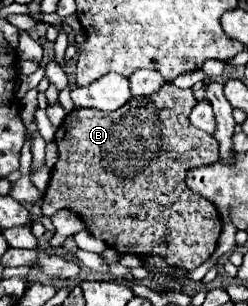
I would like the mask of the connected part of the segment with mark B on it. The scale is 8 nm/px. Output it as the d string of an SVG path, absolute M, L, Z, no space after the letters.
M168 82L150 98L130 98L126 106L102 114L94 108L74 108L58 128L54 140L58 144L58 162L52 168L52 180L42 202L42 216L54 216L58 210L76 212L90 234L102 238L110 248L120 254L134 256L160 256L170 266L194 270L204 264L216 250L222 220L218 210L206 198L186 188L186 172L194 166L212 164L220 160L218 142L214 136L194 128L188 120L196 98L192 90L182 90Z

